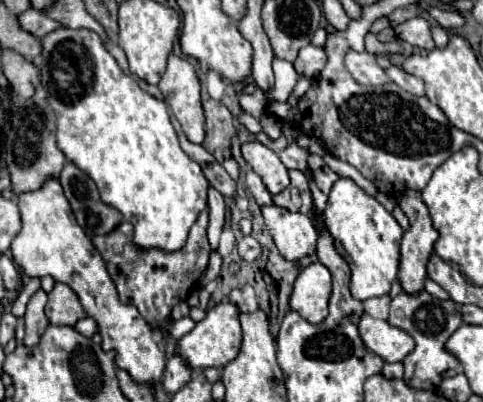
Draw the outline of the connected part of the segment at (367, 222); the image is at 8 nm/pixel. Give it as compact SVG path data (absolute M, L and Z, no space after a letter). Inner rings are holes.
M338 179L332 185L322 217L326 229L340 245L342 255L352 269L352 297L366 301L370 297L388 295L398 273L400 241L404 235L392 213L388 213L374 197L366 195L352 179Z

